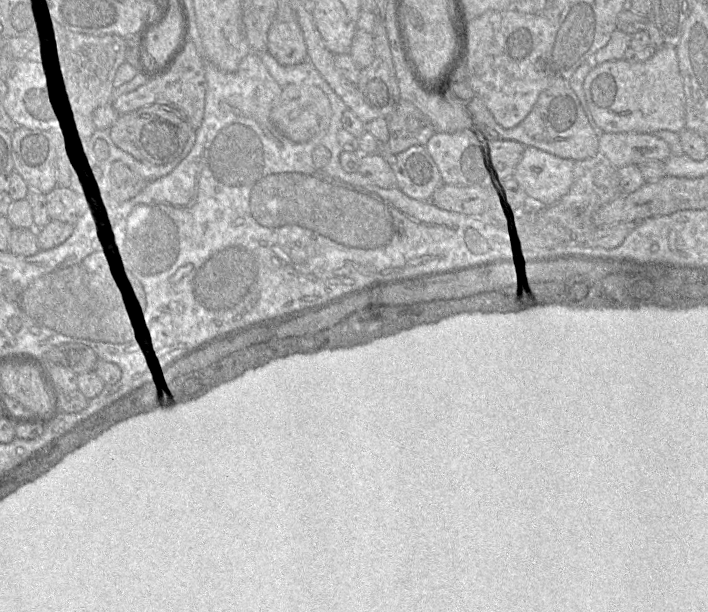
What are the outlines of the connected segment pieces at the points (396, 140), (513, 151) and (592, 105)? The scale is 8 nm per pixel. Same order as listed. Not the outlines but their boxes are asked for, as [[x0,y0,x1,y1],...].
[[380,100,437,157],[481,135,525,177],[583,45,686,134]]

